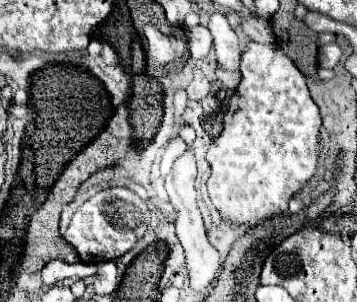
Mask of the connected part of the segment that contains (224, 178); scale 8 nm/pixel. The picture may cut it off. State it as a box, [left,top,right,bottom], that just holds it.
[206,42,322,230]

